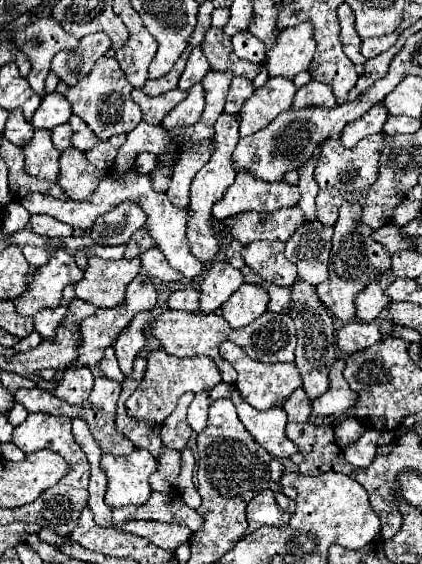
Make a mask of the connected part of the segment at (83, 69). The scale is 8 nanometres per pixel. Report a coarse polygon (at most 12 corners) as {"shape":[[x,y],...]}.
{"shape":[[105,33],[83,37],[79,47],[61,51],[51,71],[75,85],[107,53]]}

